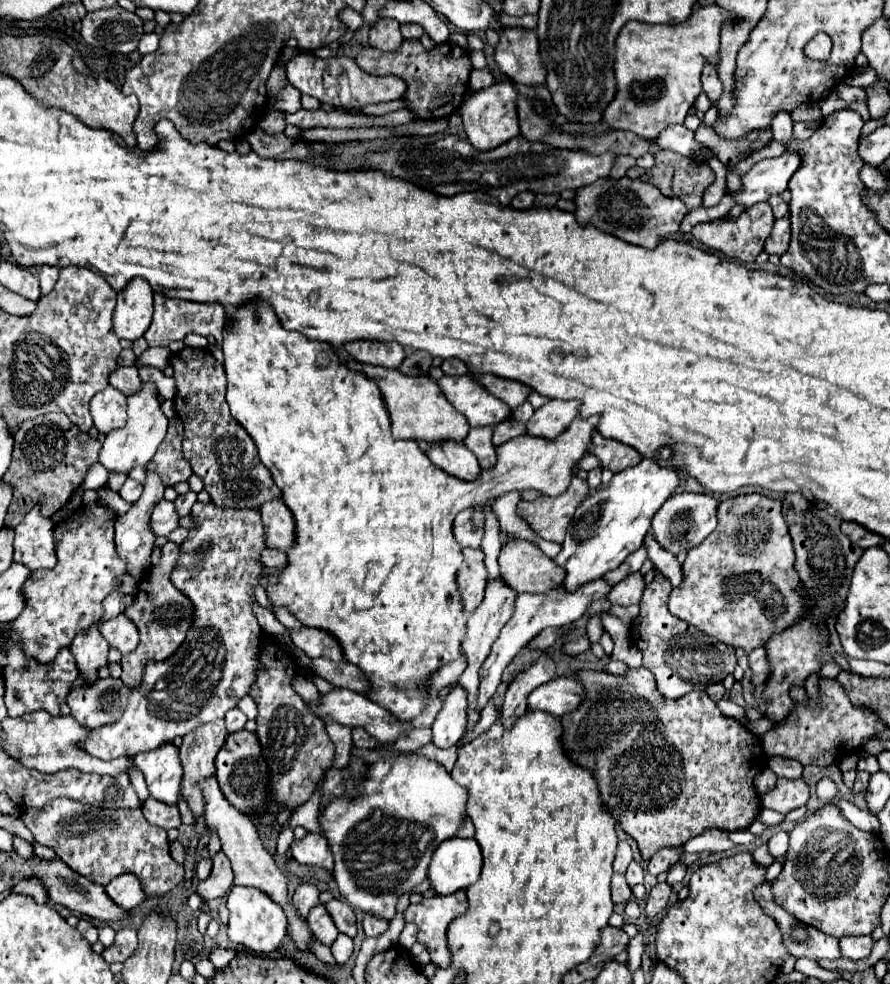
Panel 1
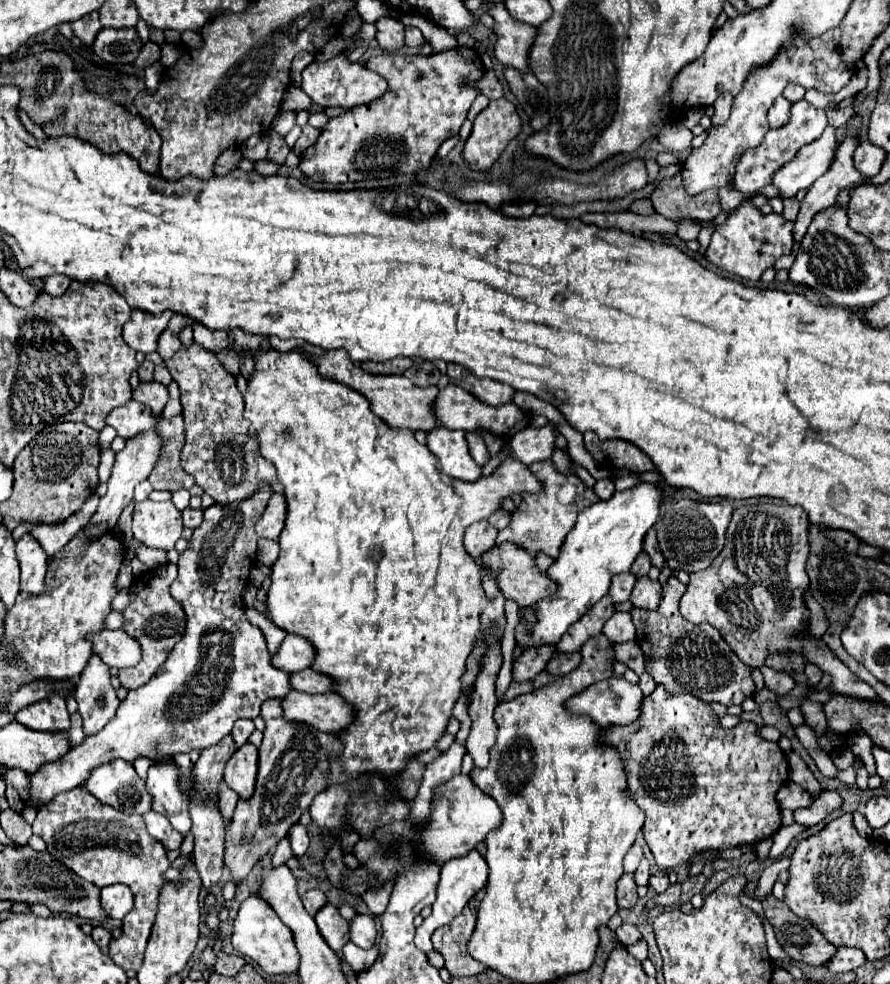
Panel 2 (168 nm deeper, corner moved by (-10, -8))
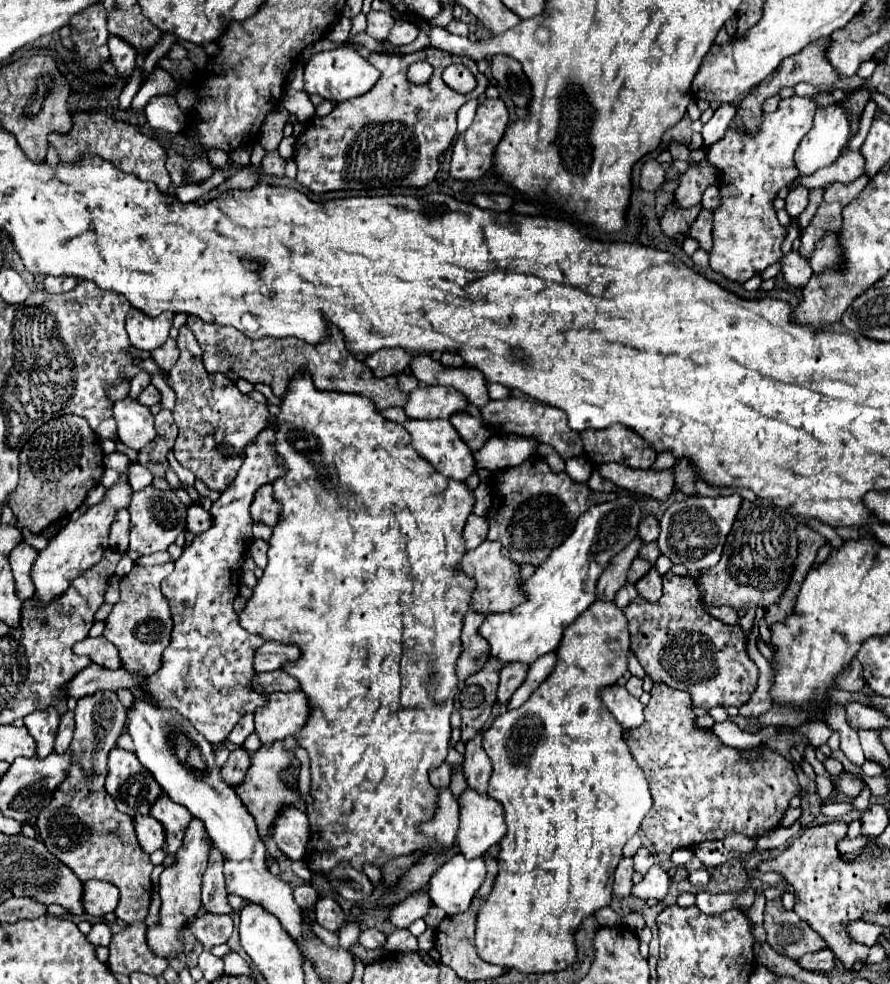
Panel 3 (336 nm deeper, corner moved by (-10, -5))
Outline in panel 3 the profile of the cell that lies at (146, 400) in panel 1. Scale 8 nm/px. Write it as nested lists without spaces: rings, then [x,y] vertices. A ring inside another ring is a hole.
[[[124,472],[120,476],[118,484],[108,490],[104,502],[88,508],[88,512],[82,514],[78,520],[70,520],[58,534],[54,534],[48,540],[48,546],[38,554],[38,558],[30,570],[30,578],[34,584],[34,598],[38,598],[40,602],[46,602],[46,600],[54,600],[54,596],[62,596],[62,592],[66,592],[66,588],[70,586],[70,580],[78,578],[82,572],[90,570],[94,564],[98,564],[102,560],[104,552],[110,548],[110,544],[108,544],[110,524],[116,516],[116,510],[128,506],[130,492],[132,492],[132,488],[130,488],[128,476]]]

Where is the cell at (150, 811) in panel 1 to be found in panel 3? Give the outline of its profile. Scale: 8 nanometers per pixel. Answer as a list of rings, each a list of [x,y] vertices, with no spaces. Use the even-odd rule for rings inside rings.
[[[136,816],[134,818],[134,830],[136,830],[136,838],[138,838],[138,844],[140,844],[142,852],[152,854],[152,852],[162,848],[164,828],[152,816]]]

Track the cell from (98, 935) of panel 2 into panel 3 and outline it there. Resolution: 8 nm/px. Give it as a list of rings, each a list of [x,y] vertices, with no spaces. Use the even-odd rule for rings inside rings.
[[[100,922],[100,924],[94,924],[92,930],[88,932],[86,936],[90,940],[92,946],[108,946],[110,940],[112,940],[112,932],[110,932],[110,926],[106,922]]]

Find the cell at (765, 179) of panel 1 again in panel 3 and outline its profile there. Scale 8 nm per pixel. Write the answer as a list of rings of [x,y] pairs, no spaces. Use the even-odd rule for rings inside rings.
[[[838,104],[820,106],[814,116],[812,130],[800,142],[796,152],[796,168],[808,176],[830,166],[842,152],[850,134],[850,112]]]

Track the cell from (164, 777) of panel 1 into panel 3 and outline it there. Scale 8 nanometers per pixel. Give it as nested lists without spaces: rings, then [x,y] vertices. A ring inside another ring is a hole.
[[[160,796],[150,808],[150,816],[154,816],[164,826],[166,844],[162,846],[162,850],[166,854],[174,854],[182,846],[184,832],[188,828],[188,822],[192,820],[190,812],[180,804],[174,804],[168,796]]]

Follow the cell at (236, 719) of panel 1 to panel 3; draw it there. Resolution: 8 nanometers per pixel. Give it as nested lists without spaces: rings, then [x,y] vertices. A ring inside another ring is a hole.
[[[246,714],[246,716],[242,716],[242,720],[232,728],[228,740],[230,740],[232,744],[236,744],[236,746],[242,746],[242,742],[246,740],[246,736],[252,734],[252,732],[254,732],[254,714]]]

